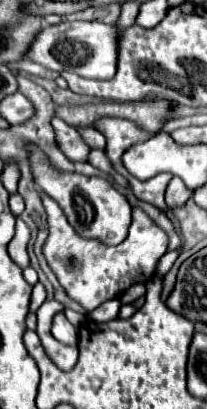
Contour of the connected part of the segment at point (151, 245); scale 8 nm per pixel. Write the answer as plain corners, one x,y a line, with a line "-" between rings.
38,191
42,197
42,205
48,215
50,233
46,243
42,245
42,253
54,271
58,283
64,287
70,299
78,301
88,313
94,311
108,299
120,297
126,289
136,283
148,283
156,275
156,265
160,257
168,251
168,235
140,209
132,209
132,223
128,227
128,237
114,247
102,245
102,241
78,237
76,229
70,227
64,211
58,203
46,193

